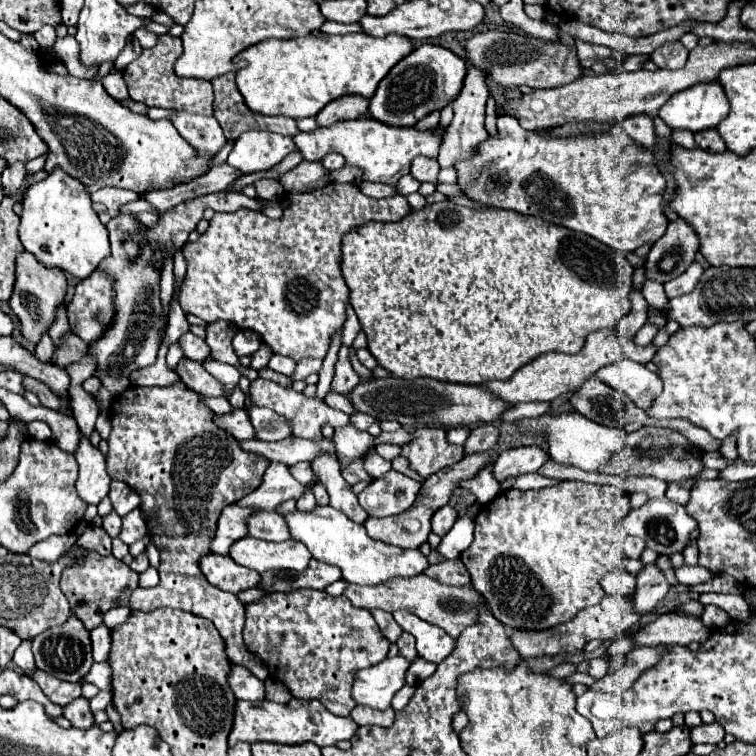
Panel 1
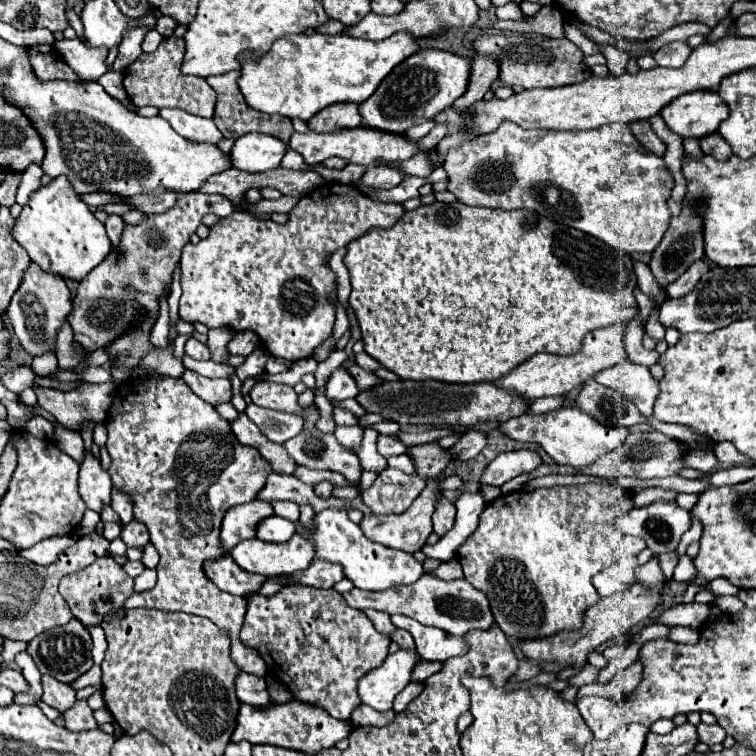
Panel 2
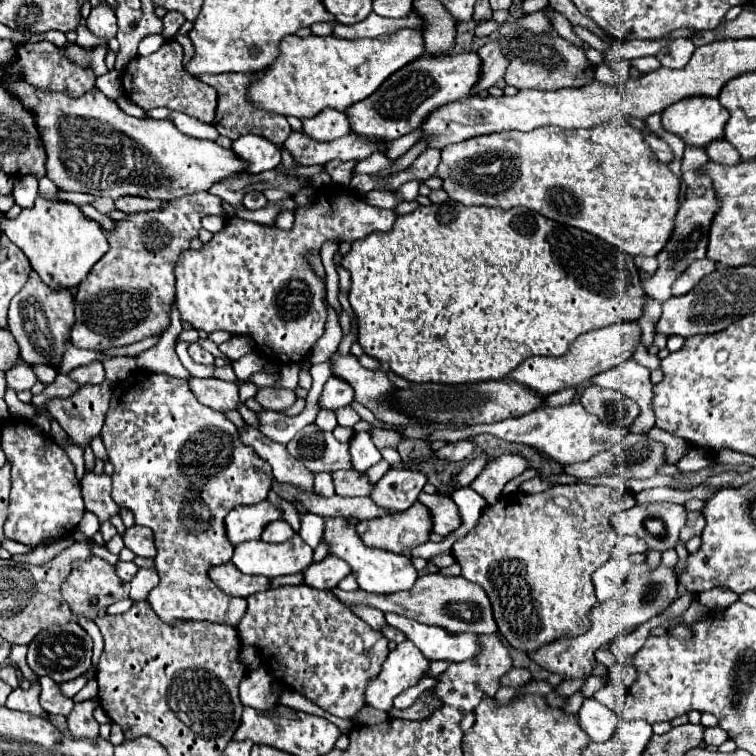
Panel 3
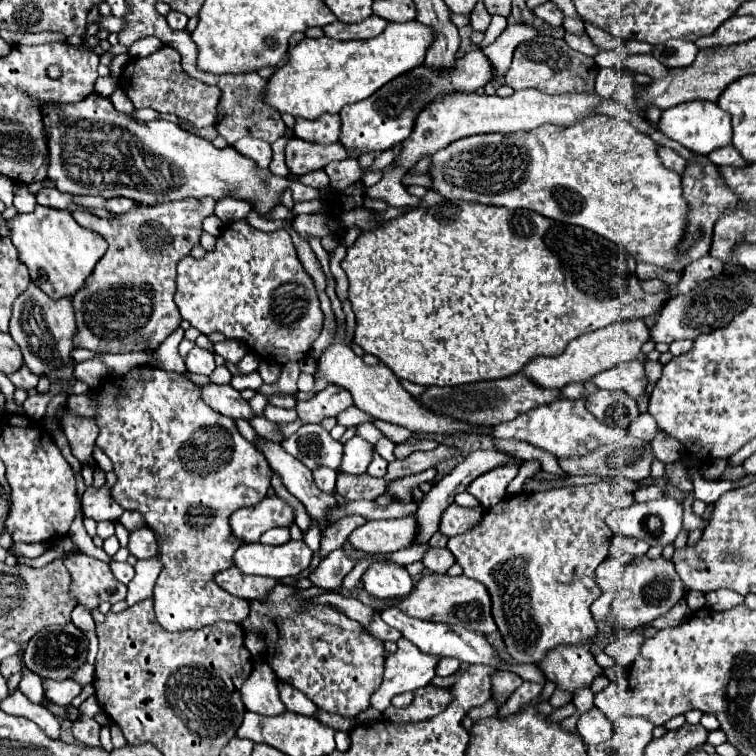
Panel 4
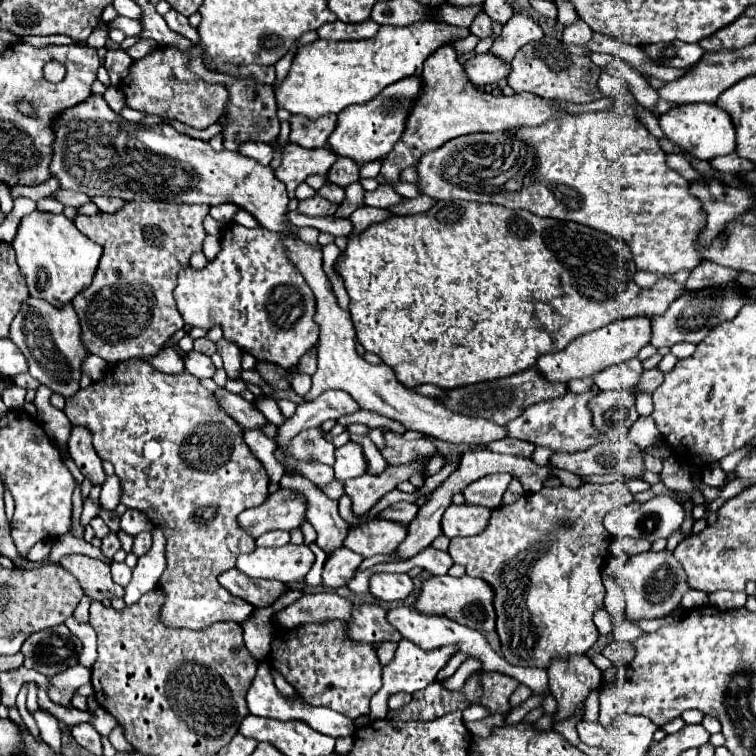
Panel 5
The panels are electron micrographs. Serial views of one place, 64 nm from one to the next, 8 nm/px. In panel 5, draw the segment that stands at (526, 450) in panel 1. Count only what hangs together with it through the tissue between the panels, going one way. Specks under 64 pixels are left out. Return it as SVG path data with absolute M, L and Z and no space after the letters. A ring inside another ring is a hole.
M502 472L502 474L484 476L484 478L472 482L470 486L466 486L466 490L462 490L466 504L480 504L486 508L498 508L502 502L502 494L506 492L510 480L512 480L512 476Z

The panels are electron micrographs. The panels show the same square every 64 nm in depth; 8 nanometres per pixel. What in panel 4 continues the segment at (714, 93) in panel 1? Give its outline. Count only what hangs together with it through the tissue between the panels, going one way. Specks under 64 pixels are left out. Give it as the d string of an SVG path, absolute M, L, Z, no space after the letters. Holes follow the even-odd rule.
M684 102L682 106L662 112L660 132L692 152L710 154L710 150L730 144L730 114L724 112L716 102Z

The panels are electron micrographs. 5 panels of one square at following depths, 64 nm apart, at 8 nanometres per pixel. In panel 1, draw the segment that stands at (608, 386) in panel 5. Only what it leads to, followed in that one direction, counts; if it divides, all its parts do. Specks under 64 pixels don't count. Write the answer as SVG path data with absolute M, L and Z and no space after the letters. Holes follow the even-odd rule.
M622 358L614 364L608 364L606 368L600 368L596 376L602 382L626 394L642 410L646 410L650 402L654 402L654 398L662 392L660 376L656 372L650 372L644 364L632 362L628 358Z

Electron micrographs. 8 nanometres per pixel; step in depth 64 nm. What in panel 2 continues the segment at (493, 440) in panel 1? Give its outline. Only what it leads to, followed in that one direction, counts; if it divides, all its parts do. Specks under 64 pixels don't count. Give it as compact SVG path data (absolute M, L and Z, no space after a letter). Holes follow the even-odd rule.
M470 428L464 432L460 442L456 446L452 446L450 450L454 450L454 454L458 454L458 460L472 460L486 448L486 444L488 444L486 432Z

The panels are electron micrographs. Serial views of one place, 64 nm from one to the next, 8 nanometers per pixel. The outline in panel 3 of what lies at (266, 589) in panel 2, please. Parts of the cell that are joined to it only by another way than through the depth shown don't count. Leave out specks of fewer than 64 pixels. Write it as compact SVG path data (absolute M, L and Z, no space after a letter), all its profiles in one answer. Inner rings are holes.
M302 573L279 576L271 580L270 588L275 589L275 588L278 588L280 586L285 586L285 585L294 586L294 585L302 584L303 582L304 582L304 577Z

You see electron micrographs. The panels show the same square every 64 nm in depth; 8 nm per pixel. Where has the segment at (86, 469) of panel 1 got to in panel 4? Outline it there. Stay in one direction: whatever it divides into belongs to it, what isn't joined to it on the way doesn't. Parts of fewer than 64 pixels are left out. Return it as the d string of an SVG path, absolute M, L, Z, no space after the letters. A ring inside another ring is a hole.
M104 484L100 488L88 486L86 492L82 494L82 510L84 516L94 518L96 522L102 520L116 520L122 516L122 508L112 500L110 496L110 488Z

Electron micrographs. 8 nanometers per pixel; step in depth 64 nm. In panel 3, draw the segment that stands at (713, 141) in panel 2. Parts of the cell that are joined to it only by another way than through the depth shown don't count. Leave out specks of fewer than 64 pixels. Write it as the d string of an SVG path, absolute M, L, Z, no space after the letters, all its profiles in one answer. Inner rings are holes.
M714 140L704 150L706 150L708 158L714 160L714 162L718 162L718 164L734 164L734 162L740 162L738 152L726 140Z

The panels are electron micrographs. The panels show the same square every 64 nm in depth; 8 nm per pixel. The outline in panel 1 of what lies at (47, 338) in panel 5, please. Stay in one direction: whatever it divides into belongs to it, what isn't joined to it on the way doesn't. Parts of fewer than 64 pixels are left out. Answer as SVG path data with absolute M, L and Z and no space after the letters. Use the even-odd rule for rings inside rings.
M20 250L16 254L16 282L14 282L14 292L10 296L10 306L14 310L14 316L20 318L22 326L20 332L38 344L40 334L50 328L54 320L54 310L64 302L66 294L66 276L60 268L46 268L34 254L28 254L28 250Z

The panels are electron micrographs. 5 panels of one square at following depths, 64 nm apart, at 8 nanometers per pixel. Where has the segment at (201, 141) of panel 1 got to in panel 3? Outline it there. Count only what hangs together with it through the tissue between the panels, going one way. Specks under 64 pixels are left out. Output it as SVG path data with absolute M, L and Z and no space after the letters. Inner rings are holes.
M154 108L154 110L148 110L148 116L150 116L150 118L168 118L168 120L174 122L174 126L176 126L182 134L192 136L192 138L216 140L216 138L220 136L218 130L214 130L212 124L200 122L198 118L186 116L184 112L176 112L176 110L168 110L168 108Z

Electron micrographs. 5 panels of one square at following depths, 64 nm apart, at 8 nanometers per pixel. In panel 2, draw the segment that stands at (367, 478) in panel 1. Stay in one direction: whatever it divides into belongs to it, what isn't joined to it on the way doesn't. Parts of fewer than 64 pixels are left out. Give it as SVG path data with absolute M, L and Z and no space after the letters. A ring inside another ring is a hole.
M314 430L310 434L298 434L282 446L296 464L318 470L334 470L342 474L350 484L360 482L362 466L358 456L340 446L334 434L322 434Z

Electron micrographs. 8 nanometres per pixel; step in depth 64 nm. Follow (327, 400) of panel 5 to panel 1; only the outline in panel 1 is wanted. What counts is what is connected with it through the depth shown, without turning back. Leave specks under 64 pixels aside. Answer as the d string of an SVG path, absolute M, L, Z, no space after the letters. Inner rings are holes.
M342 346L338 352L332 390L338 392L338 394L348 394L358 382L360 382L360 376L354 372L354 368L350 364L350 348Z

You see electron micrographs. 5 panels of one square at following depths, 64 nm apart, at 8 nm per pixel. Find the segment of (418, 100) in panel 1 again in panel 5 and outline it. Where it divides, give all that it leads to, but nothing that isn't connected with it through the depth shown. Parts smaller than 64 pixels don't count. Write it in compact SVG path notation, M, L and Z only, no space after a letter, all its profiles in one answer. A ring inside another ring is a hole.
M474 54L466 60L464 72L474 86L486 86L506 78L510 72L510 66L494 58L492 54ZM422 76L402 78L402 80L386 86L386 90L382 90L370 102L366 102L362 106L348 106L346 110L342 110L338 114L338 126L336 126L334 134L330 136L328 146L336 154L348 156L358 164L386 156L394 148L394 144L400 140L400 136L404 134L410 110L412 110L414 102L418 100L418 96L422 94L422 90L424 90Z

